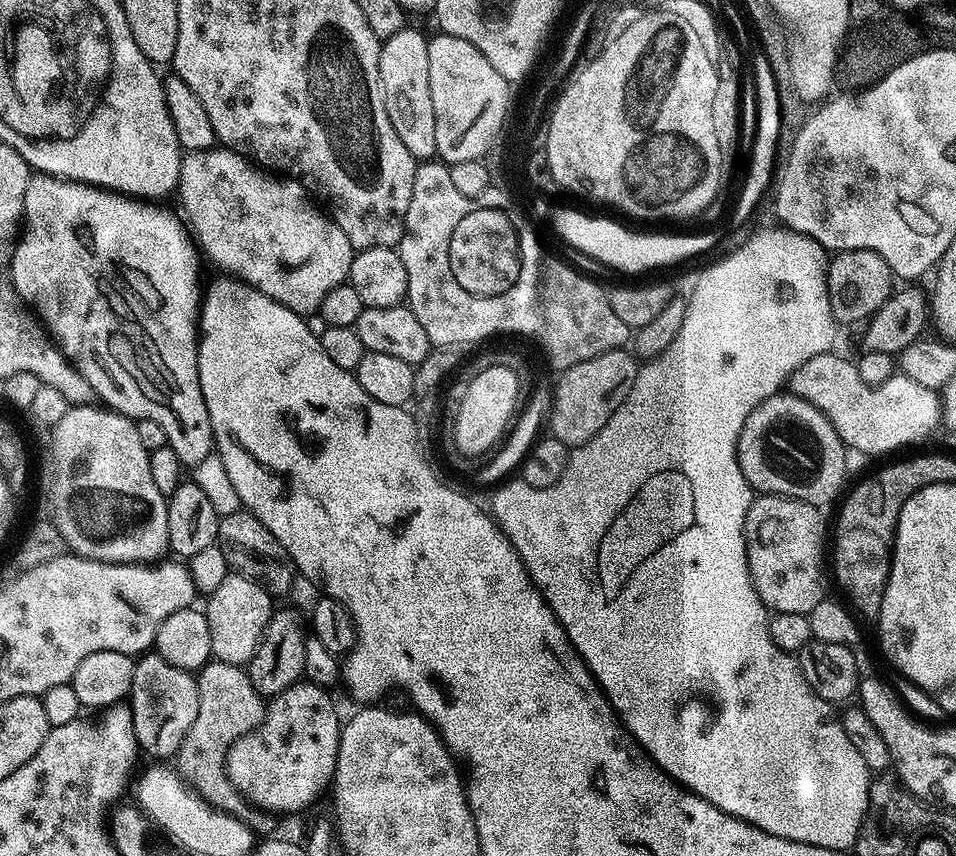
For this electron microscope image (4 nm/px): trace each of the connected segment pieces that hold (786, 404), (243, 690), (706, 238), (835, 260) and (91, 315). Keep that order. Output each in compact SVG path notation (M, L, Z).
M777 394L762 401L746 418L736 442L738 466L753 490L789 496L819 509L841 495L840 487L848 472L844 452L846 446L826 417L810 402L791 394Z
M209 662L199 669L196 676L198 686L198 718L186 734L180 751L174 757L174 768L182 777L184 784L201 801L225 817L234 818L248 831L260 838L273 835L277 817L271 812L262 812L252 807L244 797L234 790L224 763L230 746L247 732L254 732L263 723L266 715L266 700L254 690L247 671L238 664Z
M574 208L555 212L552 224L559 236L580 253L620 272L640 274L678 264L712 249L720 240L716 232L702 234L648 234L630 230L608 218L586 214Z
M846 250L829 259L826 290L830 298L830 310L841 324L867 321L888 301L894 291L894 277L886 258L874 254L874 250Z
M36 174L31 177L26 186L24 199L24 215L22 231L19 233L16 249L12 255L12 281L20 299L44 325L49 336L53 337L61 352L72 365L80 371L82 378L90 382L93 393L100 396L111 411L121 412L129 420L149 420L158 422L162 430L166 430L168 447L178 454L180 463L185 466L195 466L202 458L211 455L214 450L212 439L212 423L206 410L206 402L202 398L200 371L198 370L198 321L202 307L202 284L200 288L201 253L198 245L190 235L185 221L179 215L175 216L168 208L159 208L159 203L143 204L140 198L133 198L123 191L109 190L95 183L81 183L78 179L65 179L62 175Z

